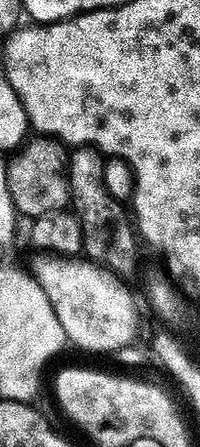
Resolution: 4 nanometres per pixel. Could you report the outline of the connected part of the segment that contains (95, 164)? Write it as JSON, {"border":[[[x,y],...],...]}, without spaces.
{"border":[[[76,146],[68,157],[70,204],[84,225],[83,255],[112,269],[117,276],[128,278],[137,271],[138,237],[130,223],[129,213],[119,199],[108,192],[104,181],[106,156],[93,146]]]}

